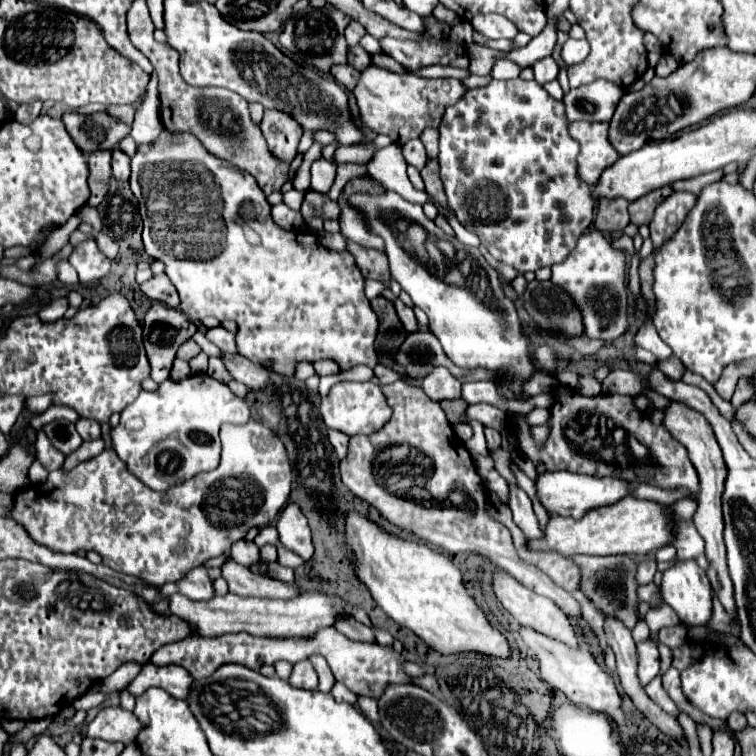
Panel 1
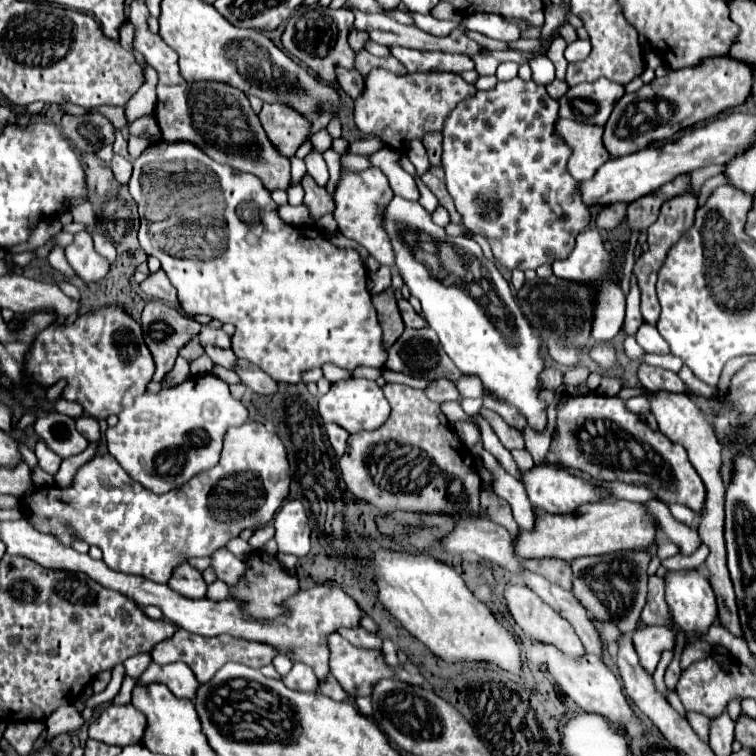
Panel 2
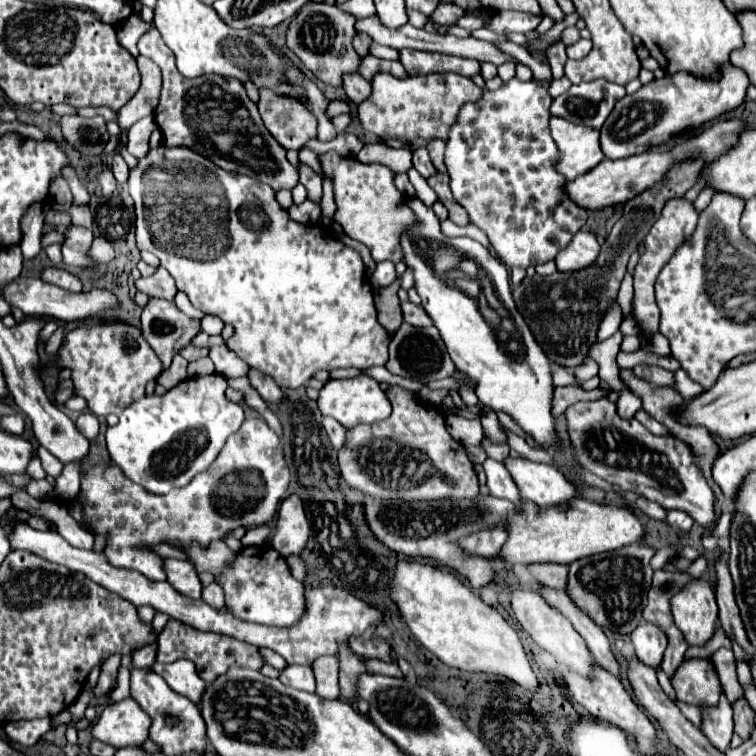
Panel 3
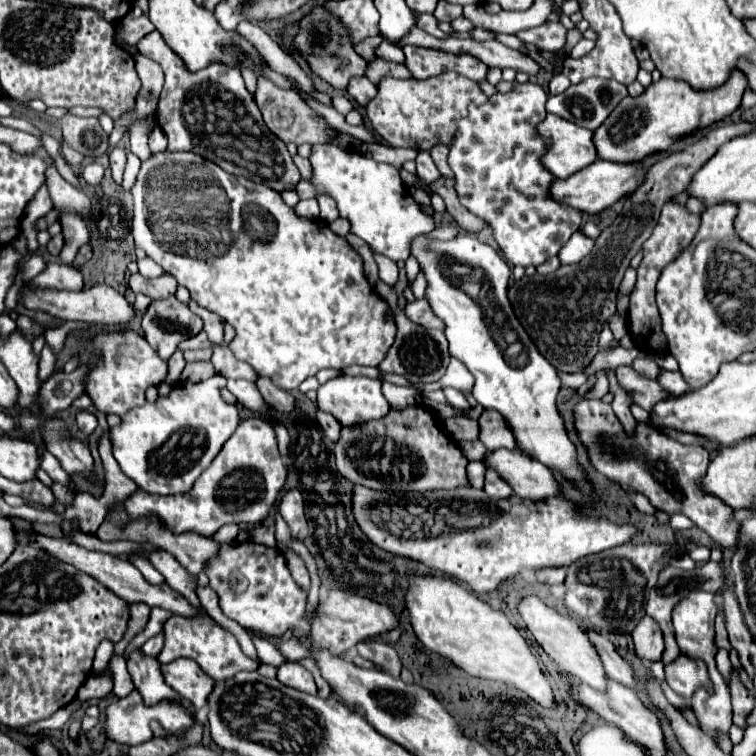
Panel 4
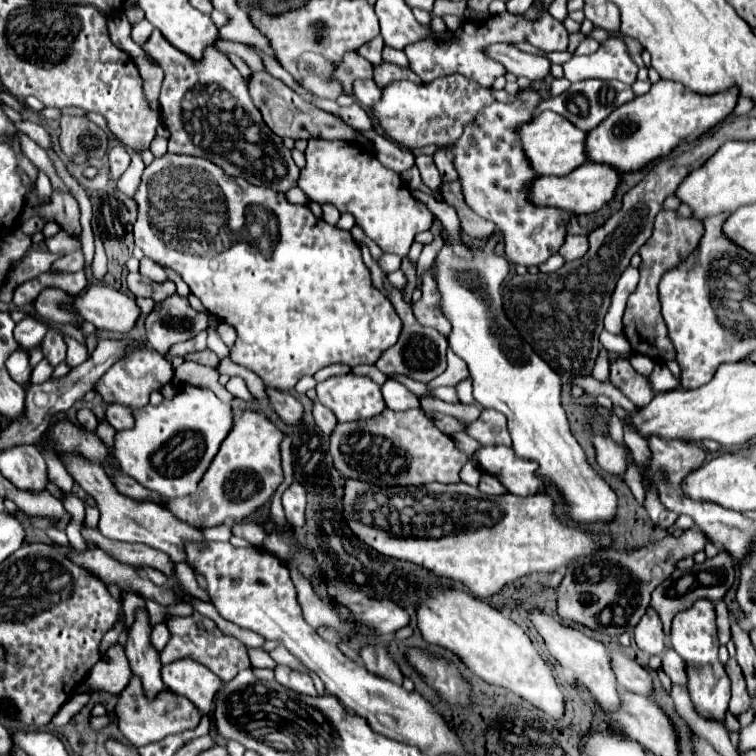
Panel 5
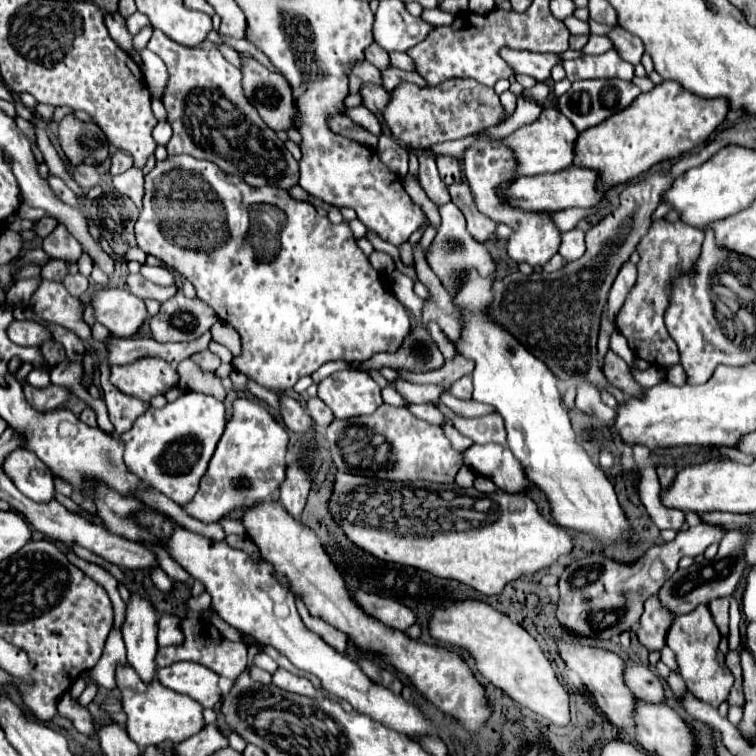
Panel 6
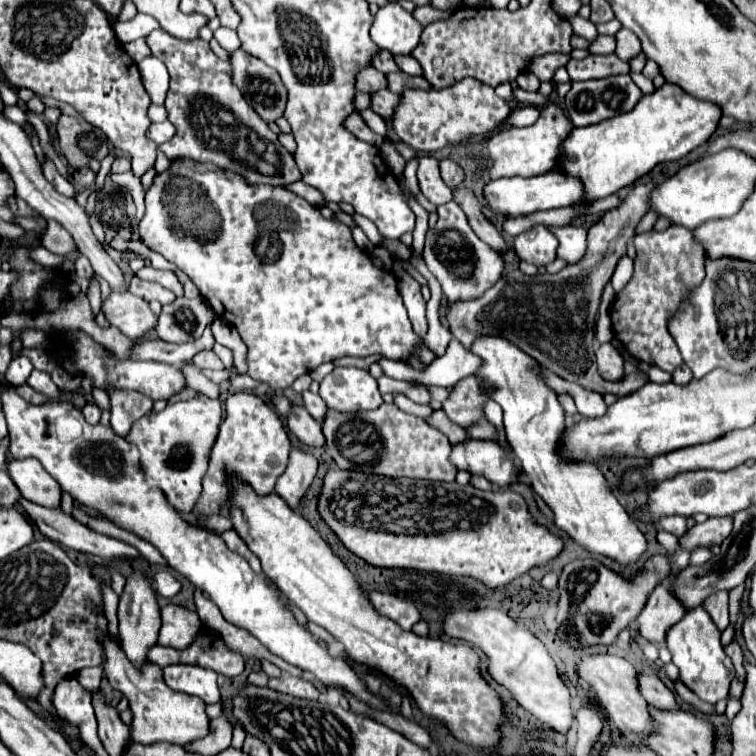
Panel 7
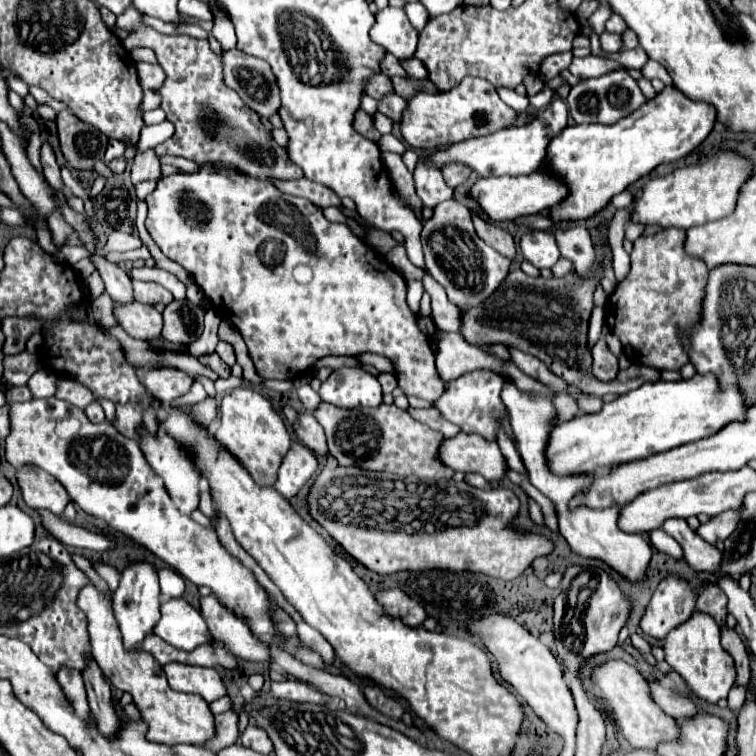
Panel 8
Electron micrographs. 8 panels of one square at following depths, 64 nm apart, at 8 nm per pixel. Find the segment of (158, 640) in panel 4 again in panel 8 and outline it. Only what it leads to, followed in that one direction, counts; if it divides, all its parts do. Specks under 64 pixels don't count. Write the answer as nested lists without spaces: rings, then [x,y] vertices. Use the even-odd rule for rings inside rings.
[[[168,598],[160,608],[162,616],[154,634],[180,650],[194,650],[212,640],[212,634],[200,612],[184,598]]]

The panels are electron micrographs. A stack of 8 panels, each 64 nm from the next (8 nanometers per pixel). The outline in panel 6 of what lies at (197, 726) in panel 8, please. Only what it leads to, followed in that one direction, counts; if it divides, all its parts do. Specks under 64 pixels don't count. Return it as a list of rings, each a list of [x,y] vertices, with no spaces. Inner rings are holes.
[[[130,664],[116,666],[116,684],[118,684],[118,690],[122,690],[124,712],[128,714],[126,732],[140,748],[150,746],[150,744],[160,744],[166,740],[180,744],[186,738],[204,730],[202,706],[198,706],[198,702],[162,686],[158,680],[154,680],[154,684],[142,682],[138,678],[138,674],[134,674],[134,670],[130,670]]]

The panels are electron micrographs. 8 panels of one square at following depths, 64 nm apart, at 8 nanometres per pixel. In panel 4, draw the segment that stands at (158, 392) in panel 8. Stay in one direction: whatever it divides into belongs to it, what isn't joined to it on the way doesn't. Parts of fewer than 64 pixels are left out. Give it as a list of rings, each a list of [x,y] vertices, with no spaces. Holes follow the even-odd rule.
[[[118,332],[118,334],[98,334],[92,346],[80,350],[82,362],[88,362],[92,348],[102,348],[102,362],[92,368],[86,376],[86,392],[90,394],[94,406],[106,414],[126,414],[134,406],[142,406],[146,402],[146,390],[150,386],[158,386],[168,376],[166,360],[158,358],[150,344],[136,332]]]

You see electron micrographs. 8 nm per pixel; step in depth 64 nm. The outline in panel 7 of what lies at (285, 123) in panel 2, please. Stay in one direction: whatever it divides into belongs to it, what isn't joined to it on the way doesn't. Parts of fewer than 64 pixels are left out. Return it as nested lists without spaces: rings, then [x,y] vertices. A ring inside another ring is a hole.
[[[240,48],[230,54],[230,66],[234,84],[242,90],[242,96],[250,106],[254,106],[262,120],[274,122],[282,116],[286,106],[286,88],[274,68]],[[358,110],[352,112],[352,114],[346,118],[346,128],[348,128],[356,138],[360,138],[360,140],[364,140],[364,142],[368,142],[368,144],[372,144],[372,146],[380,146],[380,144],[384,142],[384,138],[382,138],[380,134],[372,132],[372,130],[368,128],[368,124],[364,122],[364,118],[360,116]]]

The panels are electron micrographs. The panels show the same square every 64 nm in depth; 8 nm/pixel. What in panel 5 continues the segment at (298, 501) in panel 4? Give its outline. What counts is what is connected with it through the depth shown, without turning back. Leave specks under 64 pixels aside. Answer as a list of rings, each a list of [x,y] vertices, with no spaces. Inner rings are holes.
[[[294,478],[294,482],[282,494],[282,506],[286,512],[286,520],[300,530],[304,526],[304,508],[306,508],[306,488],[302,482]]]

